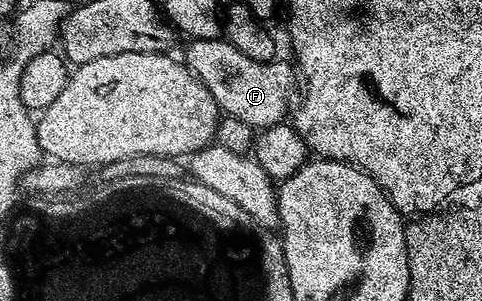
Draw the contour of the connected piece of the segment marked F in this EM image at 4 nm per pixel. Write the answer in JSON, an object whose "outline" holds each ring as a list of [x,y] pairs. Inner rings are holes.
{"outline":[[[225,38],[196,39],[185,44],[184,62],[191,73],[212,93],[219,112],[244,121],[255,129],[283,122],[291,114],[296,71],[281,61],[261,63],[246,57]],[[290,102],[291,107],[290,107]],[[287,114],[287,115],[286,115]]]}

